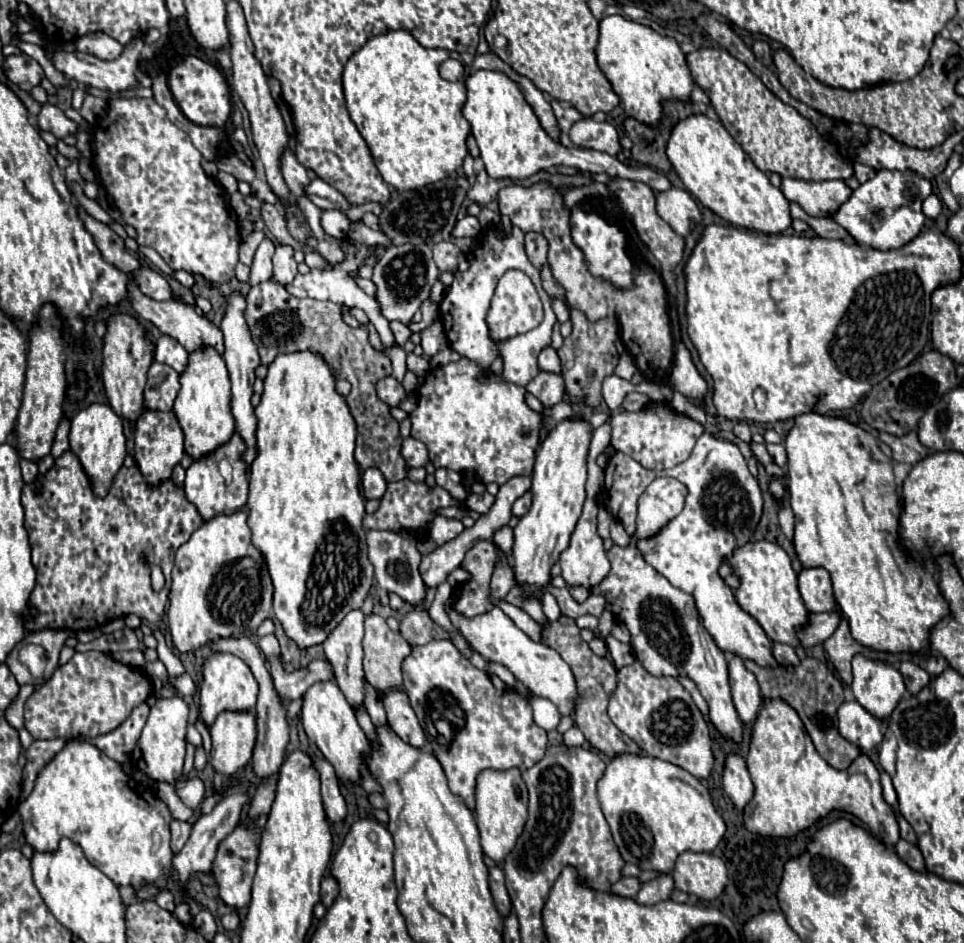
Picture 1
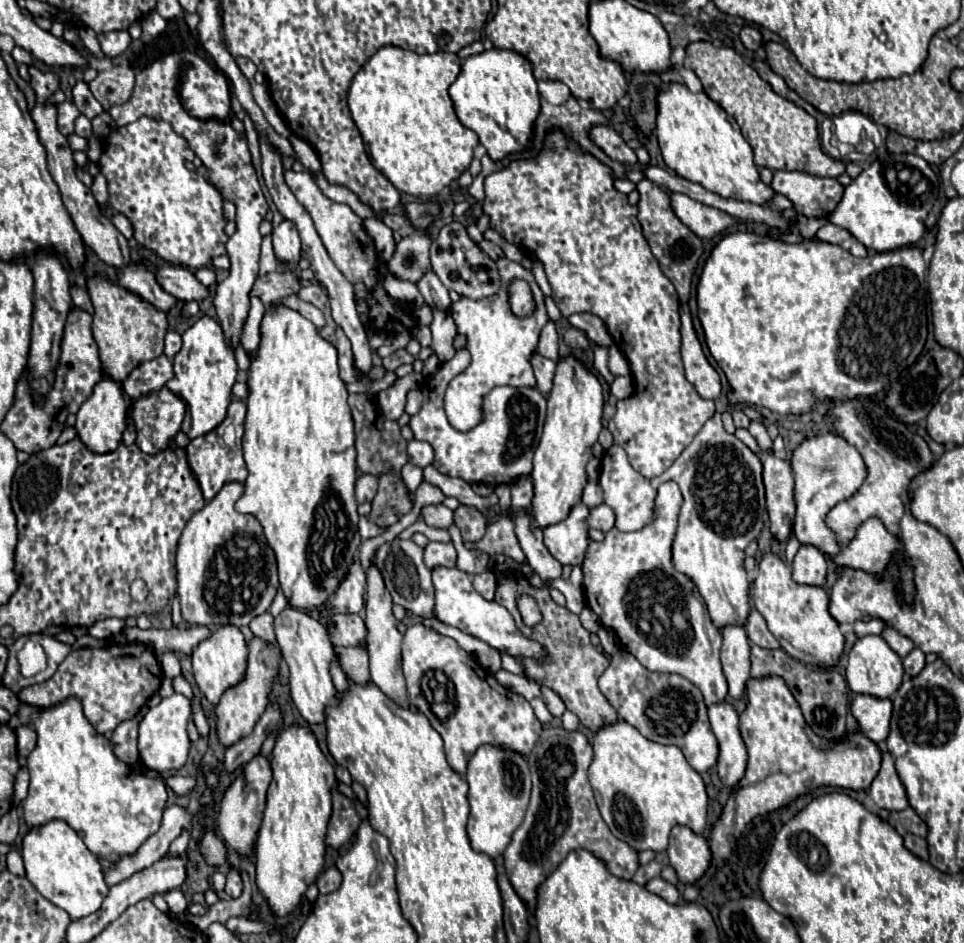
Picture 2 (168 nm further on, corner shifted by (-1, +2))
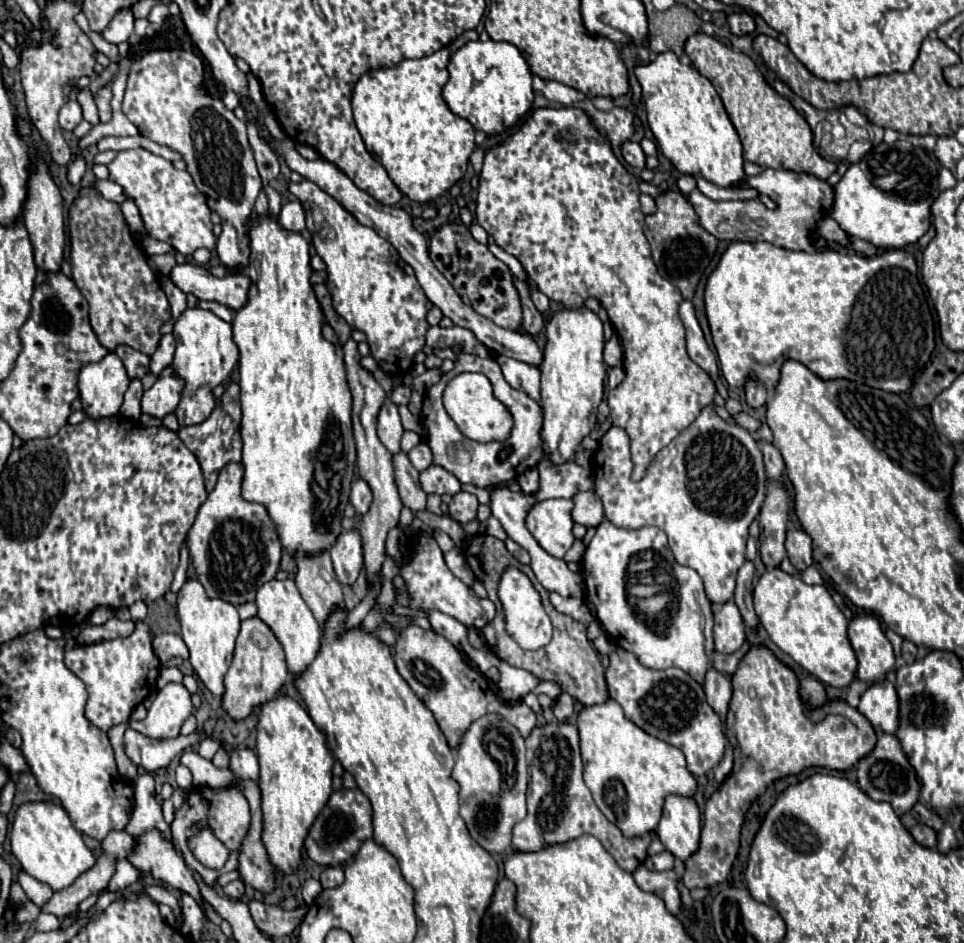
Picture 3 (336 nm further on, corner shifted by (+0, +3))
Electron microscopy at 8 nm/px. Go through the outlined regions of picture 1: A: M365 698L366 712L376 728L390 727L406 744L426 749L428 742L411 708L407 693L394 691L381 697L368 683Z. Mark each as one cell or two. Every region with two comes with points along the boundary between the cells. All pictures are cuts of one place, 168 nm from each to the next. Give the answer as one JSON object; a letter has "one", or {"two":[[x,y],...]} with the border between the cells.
{"A":{"two":[[382,697],[381,700],[388,726]]}}

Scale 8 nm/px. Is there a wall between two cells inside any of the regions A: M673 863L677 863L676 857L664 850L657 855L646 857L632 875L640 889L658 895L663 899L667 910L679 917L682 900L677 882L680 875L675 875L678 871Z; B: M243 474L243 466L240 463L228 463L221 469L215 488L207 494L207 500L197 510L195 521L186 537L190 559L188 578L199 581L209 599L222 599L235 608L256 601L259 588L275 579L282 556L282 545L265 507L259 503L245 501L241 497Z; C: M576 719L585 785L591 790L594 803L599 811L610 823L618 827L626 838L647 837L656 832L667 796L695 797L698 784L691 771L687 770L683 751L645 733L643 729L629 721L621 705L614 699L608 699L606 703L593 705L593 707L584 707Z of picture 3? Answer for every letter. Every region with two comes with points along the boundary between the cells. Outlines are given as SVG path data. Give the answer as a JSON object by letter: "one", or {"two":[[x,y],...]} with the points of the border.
{"A":{"two":[[642,865],[650,870],[675,869]]},"B":"one","C":"one"}

